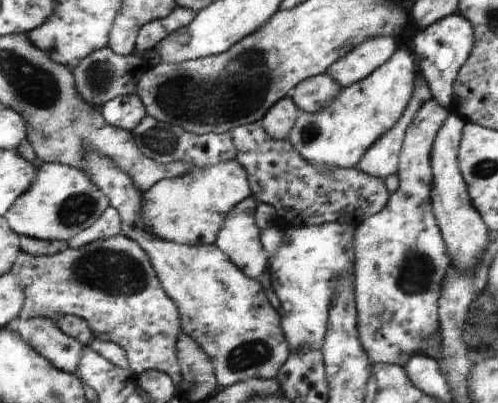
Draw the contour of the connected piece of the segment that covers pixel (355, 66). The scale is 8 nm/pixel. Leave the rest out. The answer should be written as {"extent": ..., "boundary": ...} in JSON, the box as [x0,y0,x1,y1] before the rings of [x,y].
{"extent":[326,36,397,86],"boundary":[[[392,36],[369,38],[367,42],[355,46],[346,57],[339,58],[326,73],[337,80],[339,86],[351,86],[365,80],[379,66],[385,65],[397,50],[396,41]]]}

